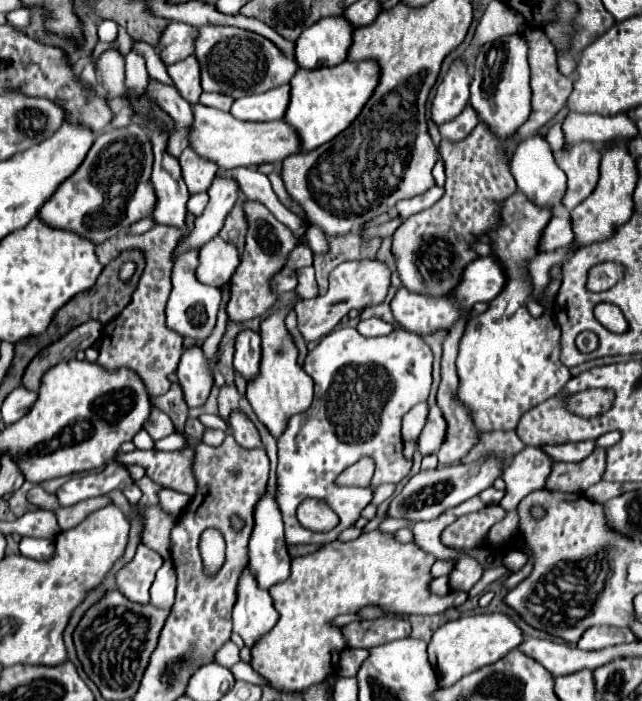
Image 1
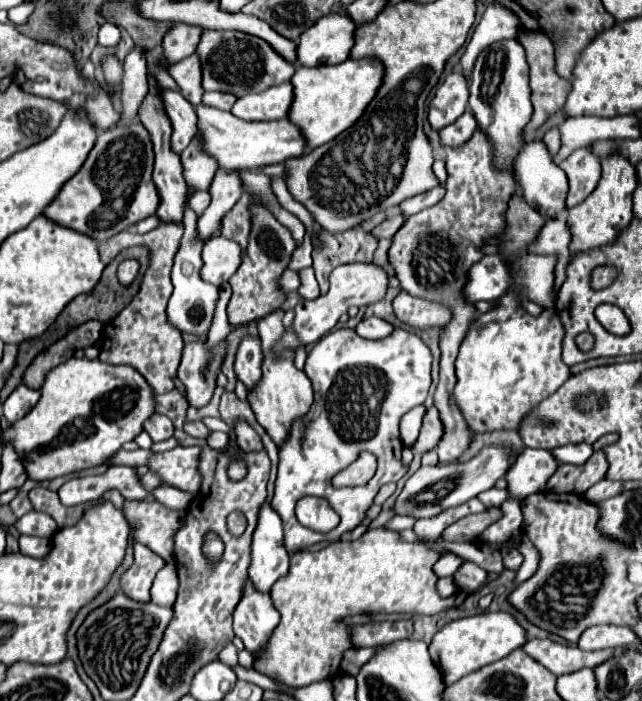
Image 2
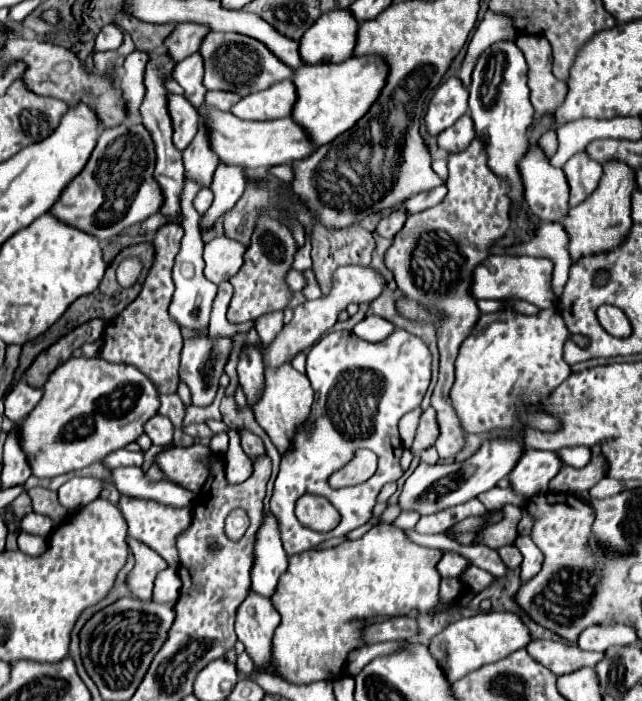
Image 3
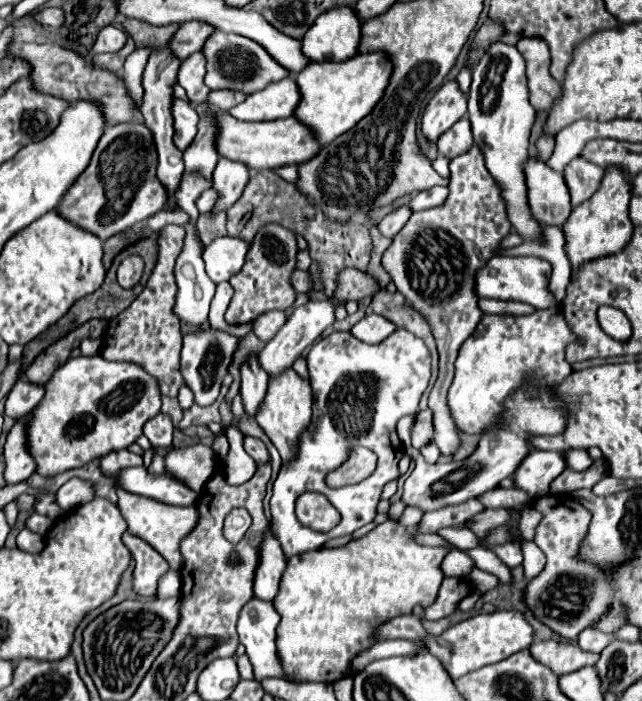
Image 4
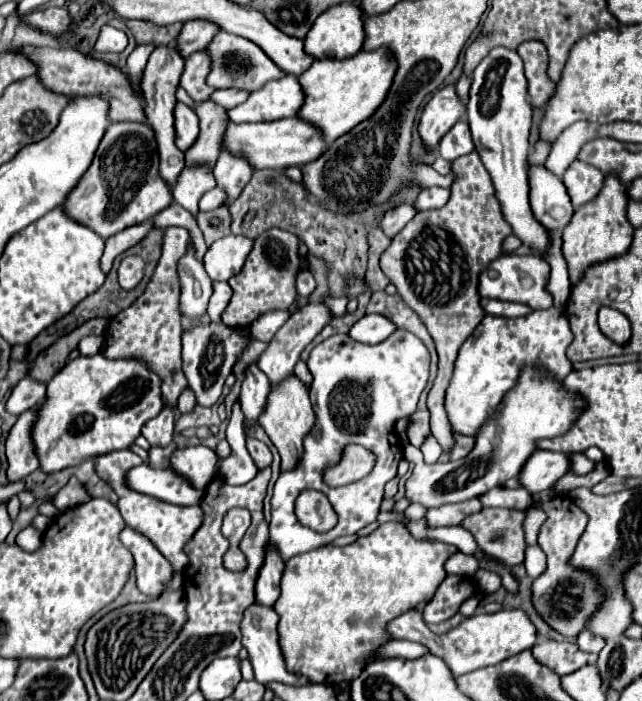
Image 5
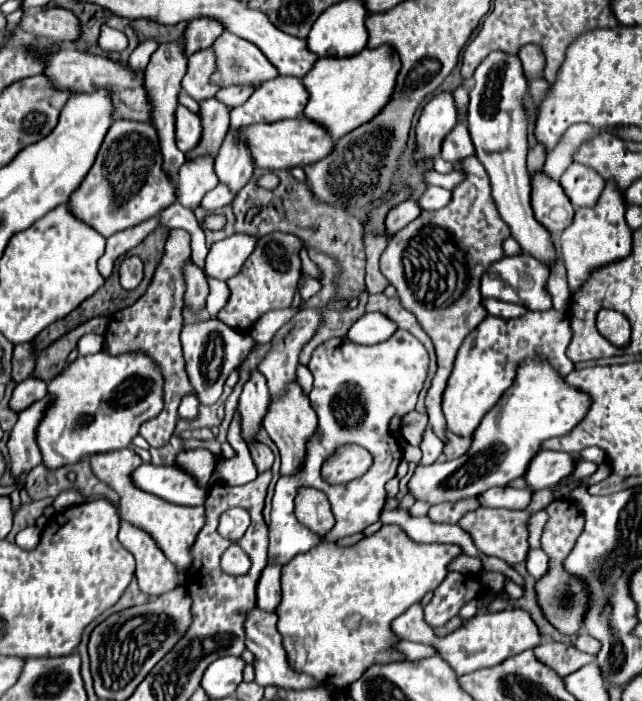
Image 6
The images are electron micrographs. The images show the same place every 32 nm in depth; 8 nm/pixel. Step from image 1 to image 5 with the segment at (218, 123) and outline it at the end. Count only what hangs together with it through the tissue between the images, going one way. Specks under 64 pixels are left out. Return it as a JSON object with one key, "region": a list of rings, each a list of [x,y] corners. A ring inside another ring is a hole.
{"region":[[[228,118],[226,132],[222,138],[222,150],[228,150],[232,156],[246,158],[254,170],[260,168],[282,170],[288,166],[302,166],[316,160],[326,150],[326,142],[314,126],[310,126],[300,118],[258,122],[258,124],[236,124]]]}

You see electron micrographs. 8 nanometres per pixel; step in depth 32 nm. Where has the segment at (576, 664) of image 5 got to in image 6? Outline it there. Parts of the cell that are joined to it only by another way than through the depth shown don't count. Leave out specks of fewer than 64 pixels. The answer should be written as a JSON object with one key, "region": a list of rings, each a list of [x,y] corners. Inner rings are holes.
{"region":[[[542,642],[534,648],[534,656],[542,664],[556,670],[560,676],[568,676],[578,668],[596,660],[596,656],[584,654],[576,650],[572,644],[564,644],[564,642]]]}

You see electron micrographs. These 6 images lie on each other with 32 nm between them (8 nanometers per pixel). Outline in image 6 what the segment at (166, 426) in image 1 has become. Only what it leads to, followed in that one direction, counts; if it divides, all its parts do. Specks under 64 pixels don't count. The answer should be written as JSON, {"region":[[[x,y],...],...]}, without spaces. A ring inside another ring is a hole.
{"region":[[[172,228],[166,238],[164,256],[154,272],[154,278],[146,290],[144,296],[140,296],[132,306],[116,312],[110,318],[108,330],[104,334],[106,338],[106,354],[120,356],[120,354],[132,354],[142,352],[158,366],[158,370],[164,376],[164,410],[142,424],[140,436],[146,438],[150,446],[166,446],[168,440],[174,434],[174,426],[178,420],[178,404],[180,398],[188,392],[192,392],[192,386],[188,384],[188,376],[184,372],[184,358],[182,358],[182,346],[180,346],[180,332],[182,332],[182,294],[184,294],[184,280],[182,280],[182,264],[190,256],[190,234],[186,230]]]}

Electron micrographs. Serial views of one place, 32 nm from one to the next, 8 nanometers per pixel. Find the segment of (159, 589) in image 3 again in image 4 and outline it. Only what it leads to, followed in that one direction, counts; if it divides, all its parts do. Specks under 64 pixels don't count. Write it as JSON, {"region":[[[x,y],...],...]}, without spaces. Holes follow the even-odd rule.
{"region":[[[170,568],[158,582],[160,584],[158,584],[156,598],[174,598],[176,594],[180,594],[182,578],[178,568]]]}

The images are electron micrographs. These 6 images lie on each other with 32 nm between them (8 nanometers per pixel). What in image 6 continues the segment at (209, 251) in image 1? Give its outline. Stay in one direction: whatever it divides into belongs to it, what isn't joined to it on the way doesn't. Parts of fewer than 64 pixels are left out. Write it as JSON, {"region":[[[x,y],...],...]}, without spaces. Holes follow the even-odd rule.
{"region":[[[232,234],[220,242],[214,242],[206,256],[206,274],[216,280],[228,280],[230,276],[236,276],[246,258],[252,254],[254,244],[256,238],[242,234]]]}

